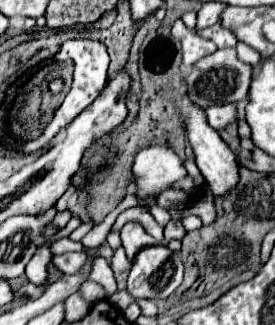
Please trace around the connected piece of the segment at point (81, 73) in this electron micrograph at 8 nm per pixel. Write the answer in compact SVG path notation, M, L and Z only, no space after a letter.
M74 39L74 41L66 41L60 49L58 55L70 55L72 63L74 63L74 77L72 77L72 85L70 85L70 91L64 99L64 103L58 107L58 111L54 113L54 117L50 119L50 123L46 125L46 129L34 139L34 141L28 141L24 143L24 153L34 153L38 149L44 149L50 145L50 141L56 137L56 133L60 129L64 129L68 123L72 123L72 119L76 119L98 95L100 91L104 89L108 77L106 77L106 71L108 71L108 53L106 49L102 47L102 43L98 41L88 41L88 39Z

